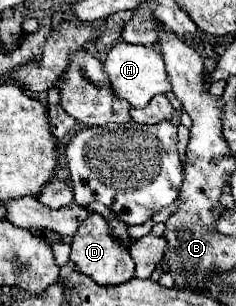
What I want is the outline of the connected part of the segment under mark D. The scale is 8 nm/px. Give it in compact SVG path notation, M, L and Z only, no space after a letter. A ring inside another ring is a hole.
M90 213L90 217L80 225L78 233L72 239L72 253L70 261L76 265L76 269L88 277L92 277L98 285L120 285L134 277L134 261L128 257L126 251L120 249L120 245L110 237L108 225L102 215Z

